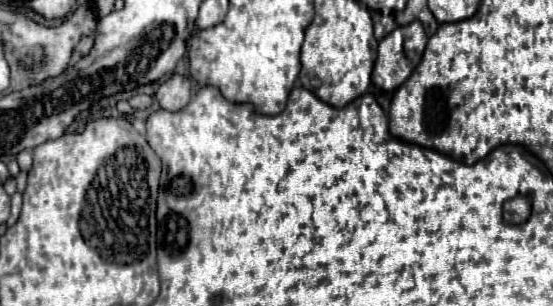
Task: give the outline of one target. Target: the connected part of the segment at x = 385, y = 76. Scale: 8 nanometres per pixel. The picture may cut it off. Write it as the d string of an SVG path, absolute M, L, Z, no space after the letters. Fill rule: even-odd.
M418 21L386 35L378 45L372 83L382 91L398 89L420 63L424 47L426 33Z

